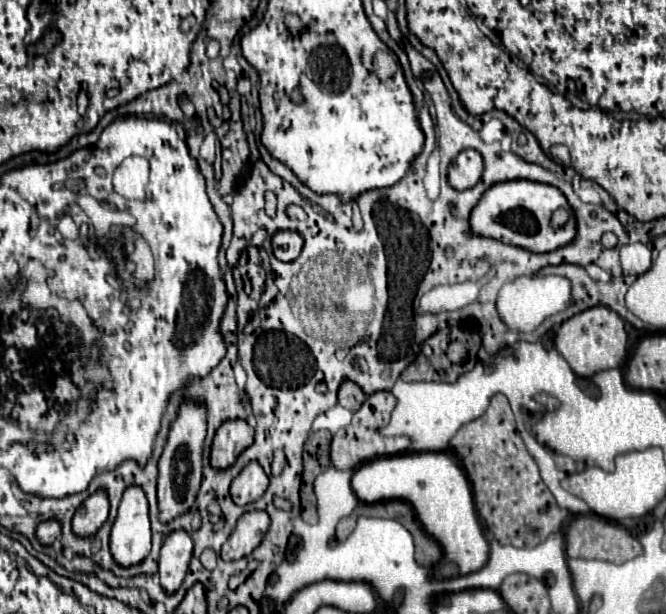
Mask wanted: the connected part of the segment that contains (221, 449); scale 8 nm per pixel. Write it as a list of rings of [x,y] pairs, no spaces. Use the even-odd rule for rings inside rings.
[[[226,420],[214,436],[210,462],[216,468],[228,468],[254,442],[254,428],[246,420]]]

